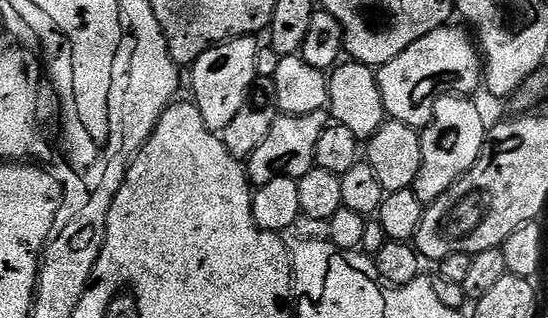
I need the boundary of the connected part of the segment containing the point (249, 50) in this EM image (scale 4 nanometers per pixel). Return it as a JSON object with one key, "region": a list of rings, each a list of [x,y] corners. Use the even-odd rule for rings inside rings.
{"region":[[[253,35],[225,40],[222,44],[216,44],[204,54],[200,54],[200,58],[193,63],[195,88],[192,103],[200,110],[204,126],[208,126],[210,132],[223,132],[236,119],[236,114],[244,110],[246,101],[250,98],[254,82],[259,77],[256,58],[260,44],[254,40],[257,39]]]}

